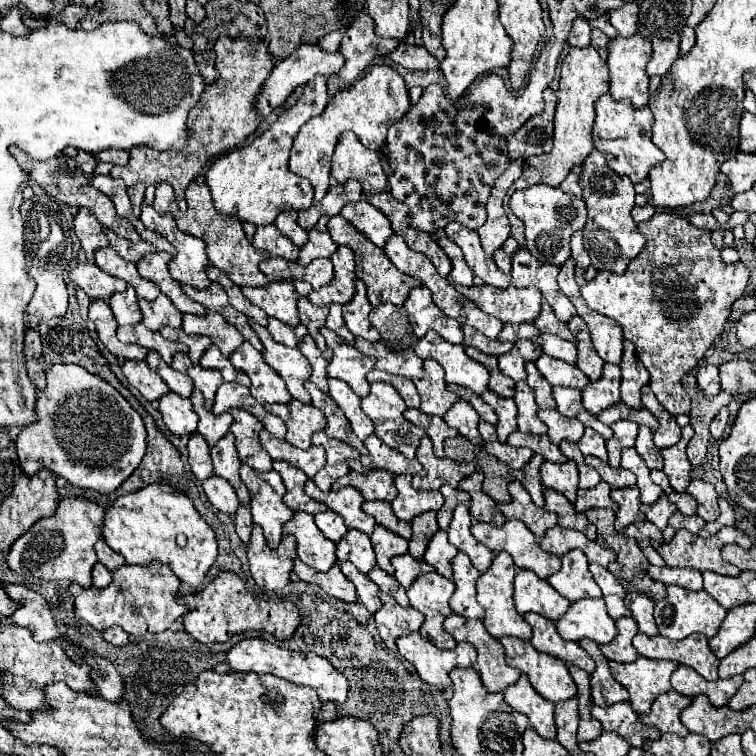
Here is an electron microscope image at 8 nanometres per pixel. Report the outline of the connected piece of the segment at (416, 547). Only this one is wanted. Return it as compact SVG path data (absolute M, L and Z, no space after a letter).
M431 510L431 512L425 512L417 518L413 518L411 528L413 528L413 536L409 540L409 554L415 560L423 560L423 554L425 554L425 548L427 548L431 536L439 530L437 520L435 520L435 512Z

